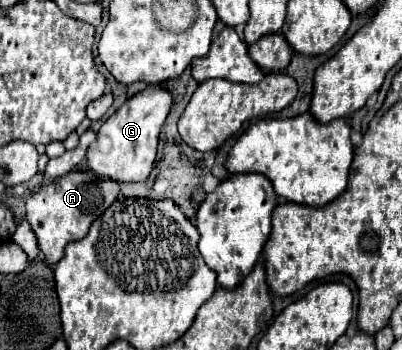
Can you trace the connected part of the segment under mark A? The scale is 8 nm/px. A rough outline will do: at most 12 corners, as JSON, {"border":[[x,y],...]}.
{"border":[[70,171],[26,201],[50,265],[118,199],[118,183]]}

